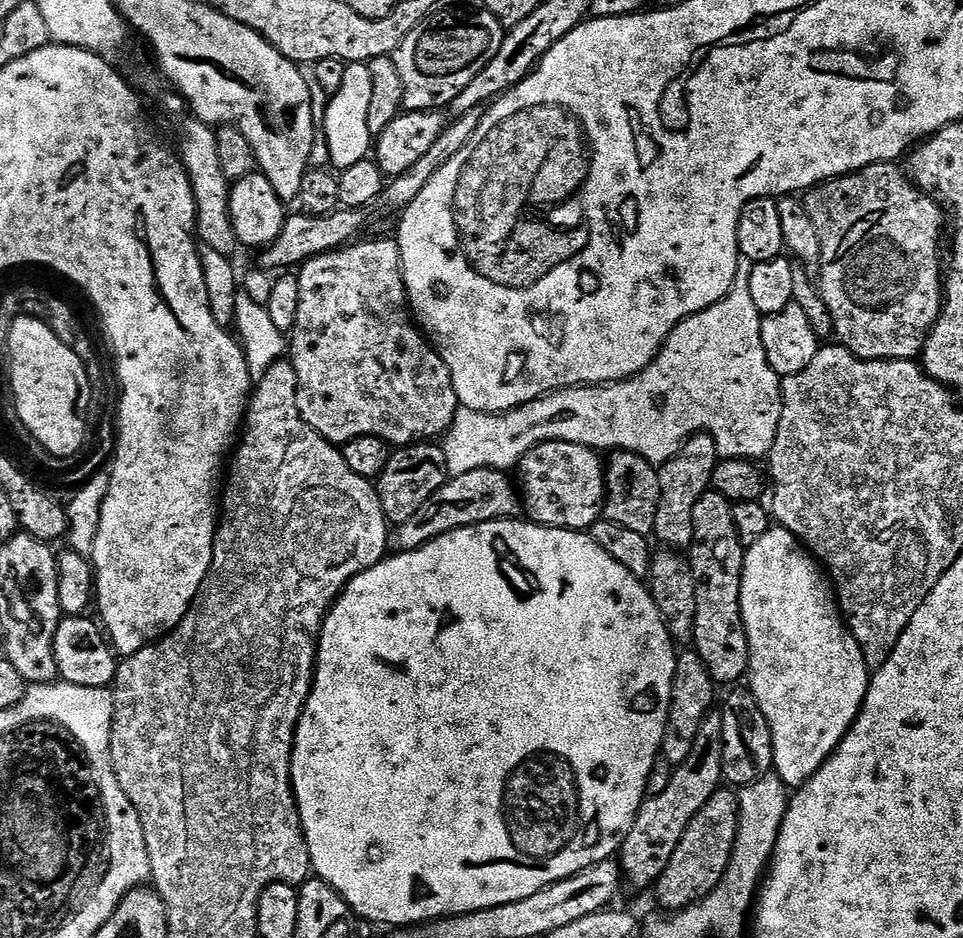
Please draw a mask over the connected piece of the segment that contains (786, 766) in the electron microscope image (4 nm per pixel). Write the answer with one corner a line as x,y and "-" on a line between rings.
772,526
769,527
766,534
762,534
762,538
758,538
758,542
747,545
744,554
742,586
740,587
740,605
742,606
744,629
748,635
748,645
750,646
750,662
748,663
746,680
750,685
750,691
754,694
754,698
762,710
762,714
766,714
766,722
772,731
772,745
774,746
772,766
775,775
780,777
780,781
785,786
795,790
800,785
805,784
826,763
829,756
835,752
836,747
842,742
844,735
851,730
852,724
856,720
856,715
860,713
860,707
864,705
864,699
868,693
870,669
866,666
866,658
862,654
858,642
852,637
851,632
848,631
847,624
844,622
833,585
826,579
825,573
822,571
816,557
796,539
793,532
788,532
779,526

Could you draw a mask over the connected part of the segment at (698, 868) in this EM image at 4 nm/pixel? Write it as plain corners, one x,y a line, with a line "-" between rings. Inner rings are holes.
721,786
710,802
706,802
706,806
694,814
690,826
686,826
686,834
682,834
682,842
678,842
678,850
674,850
674,858
670,858
666,870
662,870
654,885
656,900
664,907
661,909
665,913
689,908
706,898
706,894
713,892
718,882
722,882
728,872
739,821
740,797
728,786

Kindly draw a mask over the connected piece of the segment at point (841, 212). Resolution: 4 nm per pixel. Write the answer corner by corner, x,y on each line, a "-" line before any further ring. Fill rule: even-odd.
892,162
871,164
857,172
851,172
849,176
838,176
834,180
826,180
823,184
817,184
815,188
809,188
803,193
802,199
810,218
820,231
822,242
822,254
820,255
820,270
818,273
818,287
820,297
826,302
832,319
832,331
835,339
841,345
863,360
916,360
923,353
924,340
928,332
935,326
940,316
942,303
942,252
940,256
940,227
945,227
946,216
941,205
923,188
917,186
910,179
909,173
903,167

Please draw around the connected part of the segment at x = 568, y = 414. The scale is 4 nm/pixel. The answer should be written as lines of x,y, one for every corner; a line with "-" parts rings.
740,259
738,262
738,274
731,292
726,294
714,306
686,318
676,327
673,332
664,339
664,344
657,352
654,359
642,369
636,376
629,380
617,380
614,384
598,384
595,386
585,386
583,388
561,388
550,392
546,396
539,396
536,400
526,402
522,406
512,408
508,412
479,412
470,410
466,407
456,409
452,424
442,440
442,447
446,454
446,466
448,467
449,477
470,474
470,470
482,470
483,468
493,468
499,472
508,472
519,465
522,457
528,453
531,448
538,446
547,440
561,440
562,442
574,442
578,446
586,446
593,450
608,448
607,450
619,450
621,452
633,452
642,457
646,462
654,466
665,464
670,458
674,458
680,452
680,447
698,432
706,432
716,440
716,454
720,460
751,460
759,461
759,456
767,457
774,446
774,438
778,434
778,422
782,418
782,406
784,400
780,396
782,387
781,377
777,376
776,371
770,366
766,358
766,350
762,346
762,326
761,314
754,306
754,298
750,298
750,274
752,273
752,264
749,260

